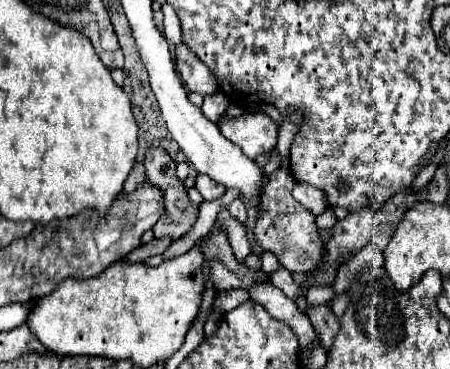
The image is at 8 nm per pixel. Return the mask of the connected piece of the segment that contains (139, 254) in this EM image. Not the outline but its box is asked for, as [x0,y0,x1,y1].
[122,238,170,264]

